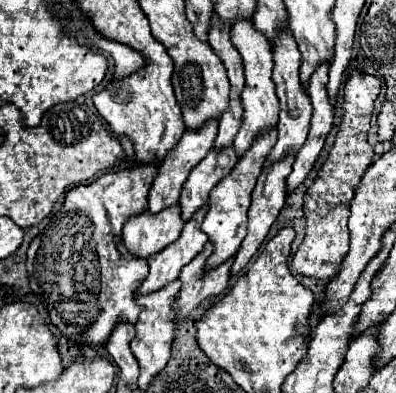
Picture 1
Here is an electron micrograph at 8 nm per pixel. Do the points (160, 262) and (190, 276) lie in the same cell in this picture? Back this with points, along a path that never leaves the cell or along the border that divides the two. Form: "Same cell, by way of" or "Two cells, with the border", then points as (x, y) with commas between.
Two cells, with the border (179, 278), (183, 267), (188, 265), (203, 250), (203, 247), (208, 244), (208, 240)

